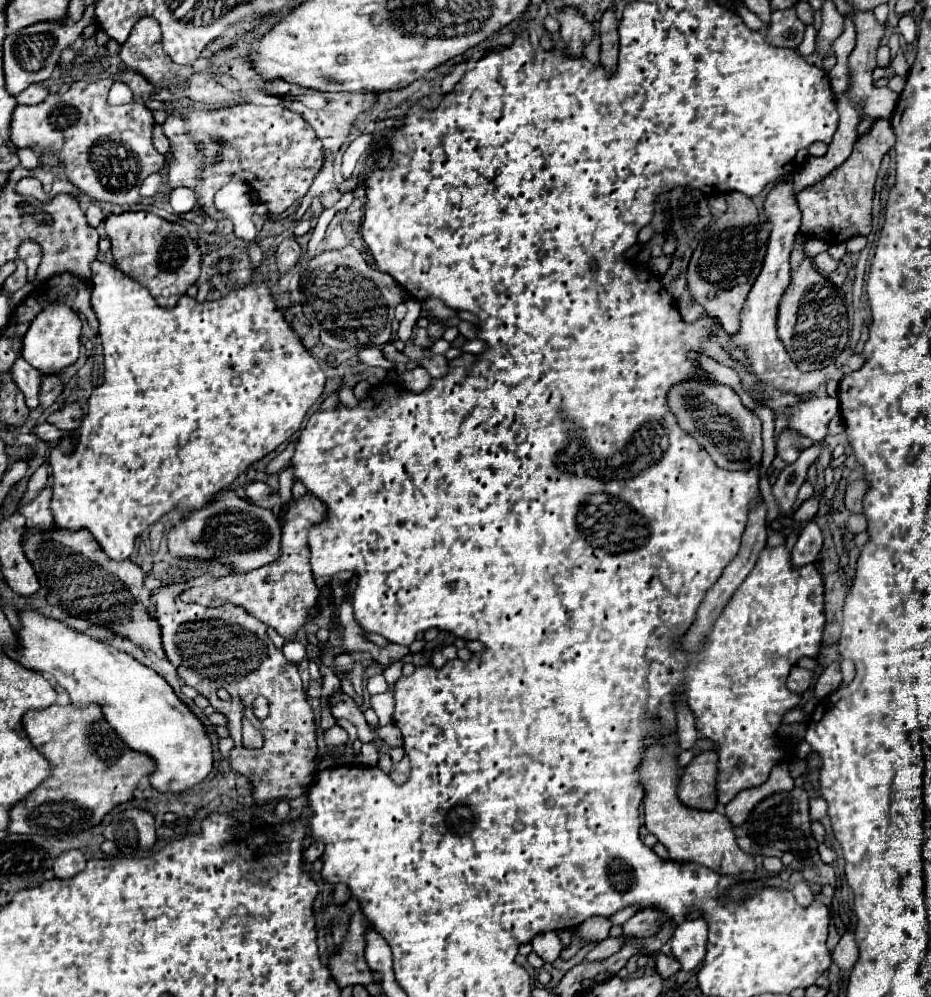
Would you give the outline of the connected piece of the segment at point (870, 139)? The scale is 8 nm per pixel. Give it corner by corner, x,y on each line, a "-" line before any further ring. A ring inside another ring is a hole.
875,120
873,128
859,136
851,156
833,170
825,180
807,188
797,196
799,210
803,214
801,234
811,238
823,238
829,244
847,242
851,236
867,236
871,232
871,218
873,218
873,194
875,194
875,180
881,166
883,156
895,146
895,134
889,120

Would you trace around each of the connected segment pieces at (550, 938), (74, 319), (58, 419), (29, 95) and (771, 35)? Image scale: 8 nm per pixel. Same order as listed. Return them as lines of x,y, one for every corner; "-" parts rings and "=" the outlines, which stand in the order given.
555,932
537,934
531,944
533,944
533,952
541,956
543,962
555,962
563,950
563,944
=
53,304
41,310
35,320
29,324
29,330
23,338
21,356
43,374
57,374
59,370
75,364
81,348
81,320
65,304
=
71,402
71,404
65,404
61,406
59,410
51,412
47,416
47,422
57,426
59,430
75,430
81,426
81,420
83,420
83,410
79,406
79,402
=
31,84
29,88
25,88
17,96
17,102
21,102
21,104
39,104
39,102
45,100
47,94
49,94
49,90
43,84
=
795,7
771,14
771,24
767,28
767,42
781,48
795,50
803,42
805,24
797,18

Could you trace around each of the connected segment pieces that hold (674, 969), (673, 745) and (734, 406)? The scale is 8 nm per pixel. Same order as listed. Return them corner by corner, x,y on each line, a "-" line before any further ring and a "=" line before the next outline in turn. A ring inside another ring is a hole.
665,954
655,956
655,966
657,966
657,972
661,974
661,978
665,978
665,980
681,970
681,964
677,960
673,960
673,956
665,956
=
675,736
649,746
645,752
645,760
639,768
645,788
645,828
657,836
657,840
669,850
669,856
675,862
695,862
723,876
741,876
745,872
753,874
755,860
737,846
733,824
727,816
715,810
693,810
677,800
677,752
679,748
=
695,378
673,388
669,394
669,406
677,416
679,426
709,452
717,466
725,470
749,470
761,464
761,420
741,404
741,398
733,392
733,388

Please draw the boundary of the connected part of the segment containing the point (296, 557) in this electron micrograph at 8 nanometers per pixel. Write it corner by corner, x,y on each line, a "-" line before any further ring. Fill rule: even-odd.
305,494
301,500
293,500
285,512
283,534
281,534
281,560
277,564
261,566
251,572
231,574
225,578
211,578
201,588
189,588
183,592
185,602
197,602
201,606
219,606
223,602
233,602
243,606
249,614
257,616
261,622
275,628
283,638
293,636
299,628
311,622
309,608
317,604
317,586
313,582
311,566
309,566
309,544
307,532
315,522
327,516
327,508
323,502
311,494

